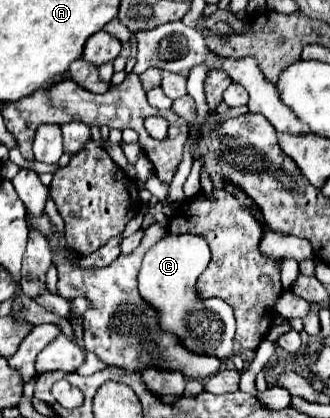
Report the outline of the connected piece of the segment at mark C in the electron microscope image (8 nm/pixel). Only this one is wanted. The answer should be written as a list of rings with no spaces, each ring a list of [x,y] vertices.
[[[167,232],[153,248],[147,250],[139,270],[139,294],[157,312],[163,332],[171,332],[193,354],[233,360],[235,316],[233,308],[221,298],[203,300],[197,294],[195,282],[209,264],[209,248],[201,236]]]

